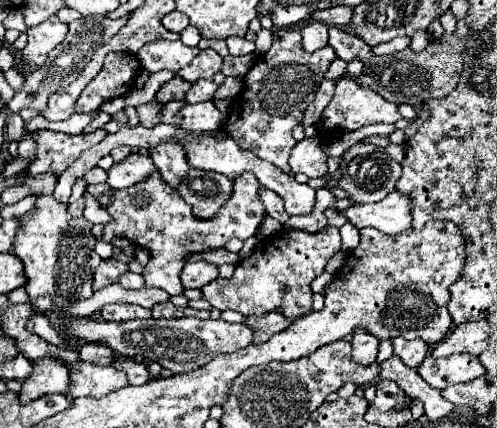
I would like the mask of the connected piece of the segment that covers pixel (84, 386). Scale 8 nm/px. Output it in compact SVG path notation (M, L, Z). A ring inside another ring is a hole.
M76 362L70 368L70 390L68 396L80 398L80 396L104 396L112 390L118 390L126 386L124 374L120 370L112 370L112 366L96 366L88 362Z

